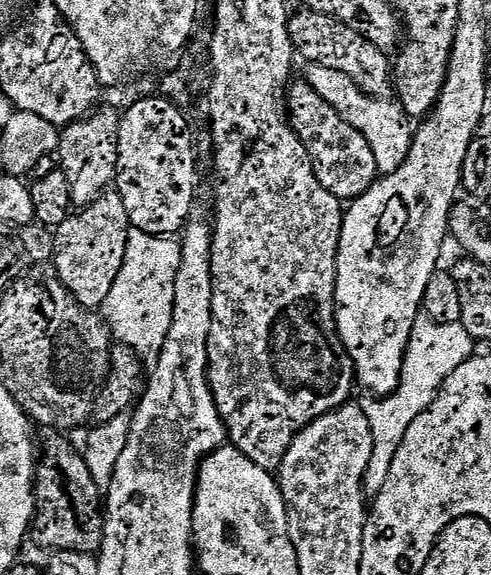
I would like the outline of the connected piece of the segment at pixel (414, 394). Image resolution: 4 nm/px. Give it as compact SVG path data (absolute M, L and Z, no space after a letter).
M424 313L418 314L416 323L413 325L413 338L424 339L425 326L429 327L429 367L415 367L415 375L419 377L404 377L400 375L400 385L389 397L372 398L370 402L364 404L365 415L371 427L374 443L389 441L389 449L397 452L399 444L403 441L403 436L407 433L407 428L429 408L429 405L437 397L438 390L446 378L454 373L455 368L461 366L475 353L475 342L473 337L468 335L466 328L461 323L451 325L437 325L431 321Z

